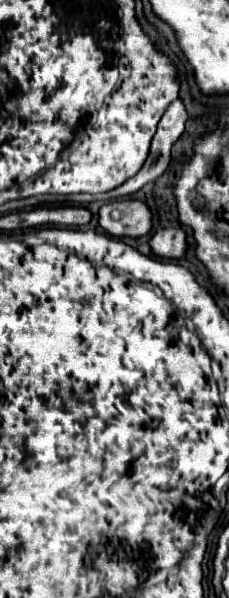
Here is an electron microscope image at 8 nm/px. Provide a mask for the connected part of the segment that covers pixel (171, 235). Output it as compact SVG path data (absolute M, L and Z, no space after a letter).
M159 229L151 239L149 247L157 257L163 259L179 259L187 249L185 231L183 229Z

